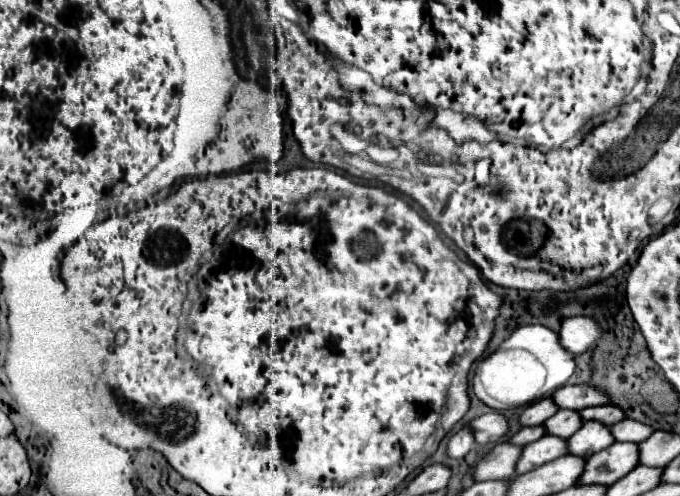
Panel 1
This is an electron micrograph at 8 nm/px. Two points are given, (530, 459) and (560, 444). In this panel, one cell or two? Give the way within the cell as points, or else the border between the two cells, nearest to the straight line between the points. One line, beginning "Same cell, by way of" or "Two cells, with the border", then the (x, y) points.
Same cell, by way of (538, 448)

